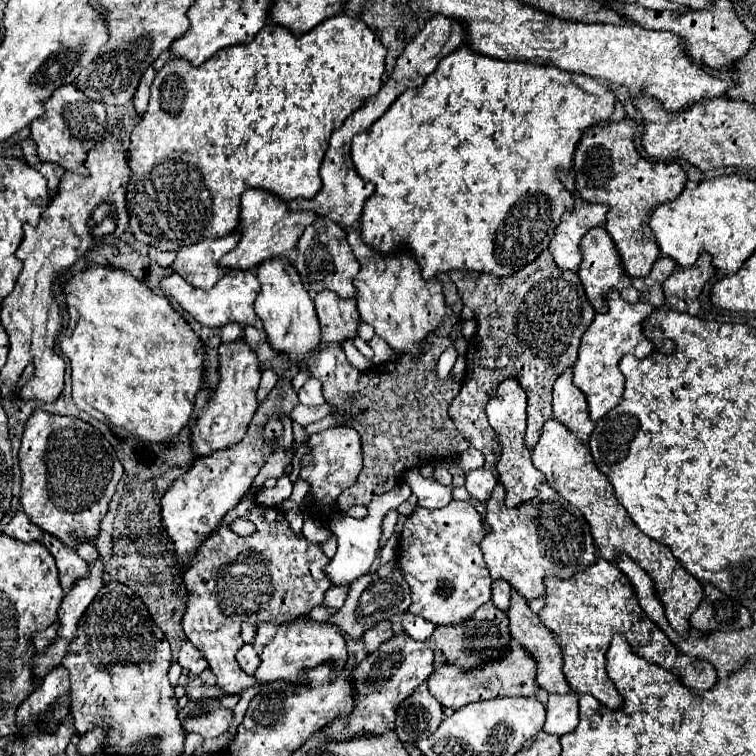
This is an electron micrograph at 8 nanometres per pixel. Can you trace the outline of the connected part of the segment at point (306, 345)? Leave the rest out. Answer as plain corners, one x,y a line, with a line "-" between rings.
278,257
274,261
262,263
256,269
256,275
262,285
262,291
254,303
254,309
264,323
264,331
266,331
270,347
286,355
292,363
306,365
306,355
310,355
310,351
318,351
322,337
320,337
314,303
308,297
308,291
302,287
302,281
296,269
288,265
282,257

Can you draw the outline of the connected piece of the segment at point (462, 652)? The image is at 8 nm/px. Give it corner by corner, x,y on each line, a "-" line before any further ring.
488,601
472,615
472,619
466,619
466,623
462,625
438,625
432,633
432,643
442,651
446,663
456,665
462,671
484,667
486,663
502,659
510,649
510,629
506,613
496,609
492,601

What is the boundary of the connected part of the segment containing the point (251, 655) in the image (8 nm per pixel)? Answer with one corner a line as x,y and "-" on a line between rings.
244,645
238,651
238,657
236,659
238,659
238,665
242,667
242,671
248,673
248,675
254,675
254,671
256,671
256,667
260,663
260,659
258,659
258,655
256,655
256,651
254,651
252,645

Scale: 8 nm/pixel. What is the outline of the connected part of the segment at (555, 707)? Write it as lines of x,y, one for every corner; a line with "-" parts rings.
572,691
568,695
550,695
546,703
548,715
544,731
550,735
566,735
578,725
578,695

